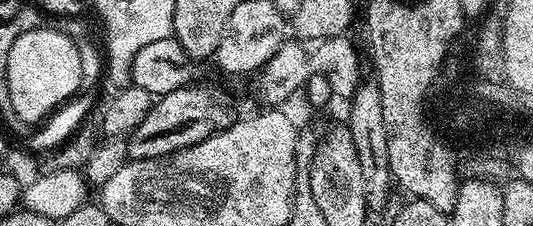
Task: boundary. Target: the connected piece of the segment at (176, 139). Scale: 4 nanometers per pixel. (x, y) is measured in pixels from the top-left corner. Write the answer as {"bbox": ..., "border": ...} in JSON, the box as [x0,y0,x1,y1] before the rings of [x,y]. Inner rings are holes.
{"bbox":[127,82,238,160],"border":[[[193,82],[187,88],[179,88],[159,97],[153,103],[150,114],[127,137],[128,155],[133,160],[158,160],[162,156],[173,156],[183,148],[194,146],[222,130],[226,130],[238,119],[232,96],[216,84]]]}

